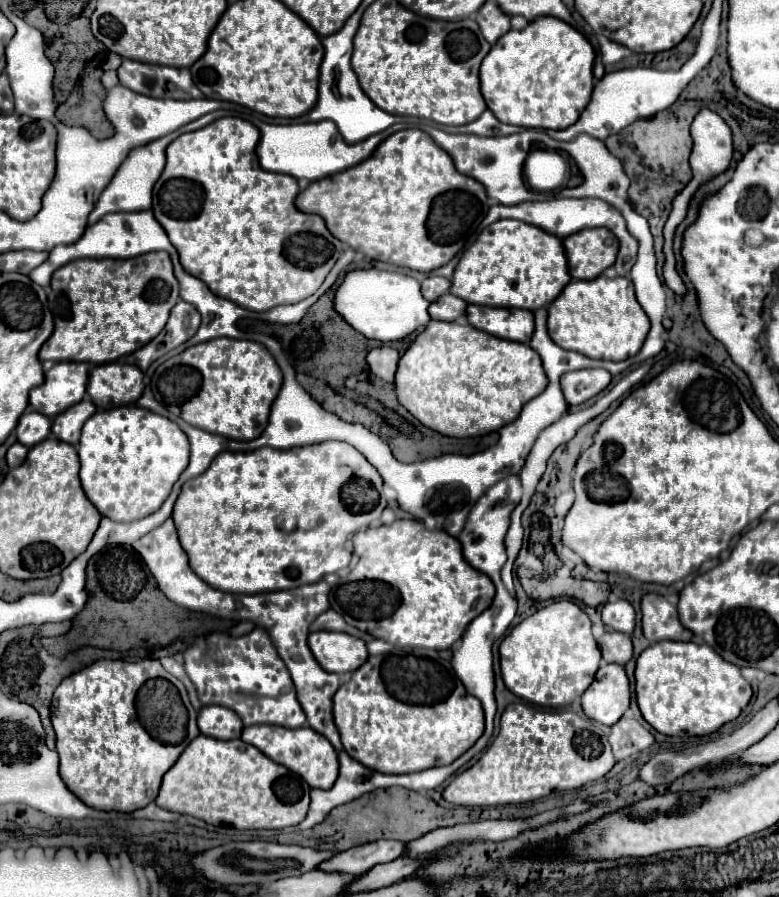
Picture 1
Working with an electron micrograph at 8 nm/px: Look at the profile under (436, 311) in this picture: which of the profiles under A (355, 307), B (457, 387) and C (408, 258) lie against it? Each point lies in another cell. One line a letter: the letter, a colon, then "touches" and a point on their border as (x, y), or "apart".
A: touches (428, 311)
B: touches (447, 320)
C: apart

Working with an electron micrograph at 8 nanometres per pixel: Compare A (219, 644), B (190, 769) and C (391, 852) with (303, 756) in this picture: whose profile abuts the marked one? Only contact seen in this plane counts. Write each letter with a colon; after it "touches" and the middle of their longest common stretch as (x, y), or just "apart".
A: touches (276, 724)
B: touches (276, 762)
C: apart

